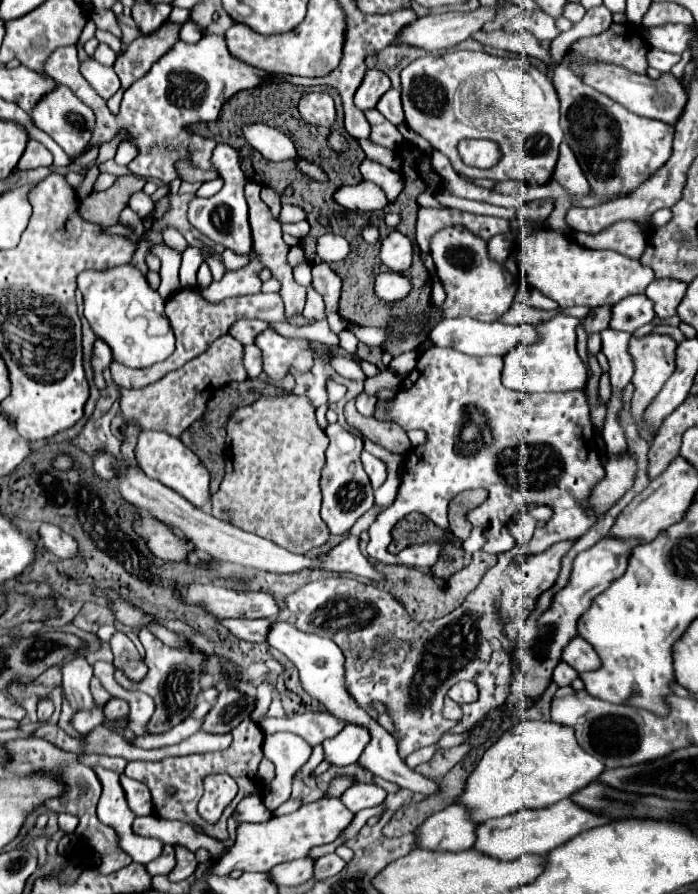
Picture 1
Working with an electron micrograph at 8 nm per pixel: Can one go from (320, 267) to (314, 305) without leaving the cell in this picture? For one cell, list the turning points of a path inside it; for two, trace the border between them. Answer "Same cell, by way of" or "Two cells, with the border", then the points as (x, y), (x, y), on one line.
Two cells, with the border (312, 285), (313, 288), (324, 298), (326, 315)

